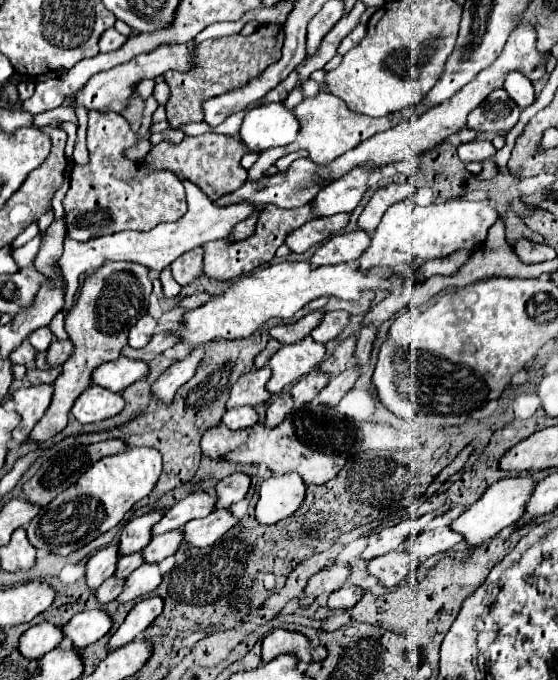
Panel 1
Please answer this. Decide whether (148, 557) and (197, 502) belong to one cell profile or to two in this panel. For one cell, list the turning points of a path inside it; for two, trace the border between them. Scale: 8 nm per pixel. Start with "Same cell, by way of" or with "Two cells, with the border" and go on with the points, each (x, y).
Two cells, with the border (152, 537), (160, 536), (161, 534), (172, 532), (173, 530), (182, 530)

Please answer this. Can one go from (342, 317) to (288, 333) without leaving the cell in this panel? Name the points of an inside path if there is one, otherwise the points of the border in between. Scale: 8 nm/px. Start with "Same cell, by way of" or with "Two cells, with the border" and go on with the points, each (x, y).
Two cells, with the border (311, 335), (311, 332), (315, 330), (317, 326), (319, 326), (321, 320), (323, 320), (323, 318), (325, 317), (325, 312)

